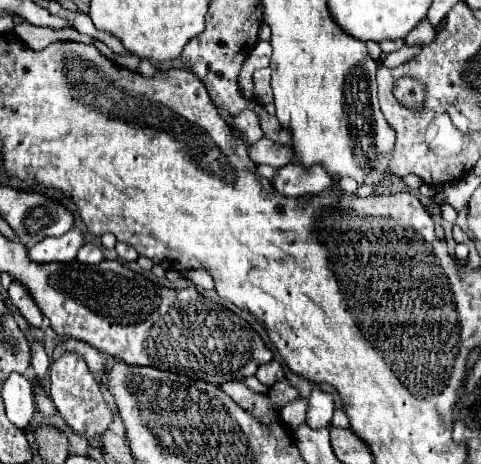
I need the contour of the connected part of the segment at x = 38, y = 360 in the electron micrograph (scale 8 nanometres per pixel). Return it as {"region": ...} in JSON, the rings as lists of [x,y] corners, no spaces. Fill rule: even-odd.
{"region":[[[33,341],[33,345],[31,345],[31,353],[33,353],[31,365],[33,365],[33,369],[35,369],[35,375],[37,375],[39,379],[43,379],[45,373],[47,373],[47,369],[49,369],[49,365],[51,365],[51,361],[49,361],[45,349],[43,349],[37,341]]]}

